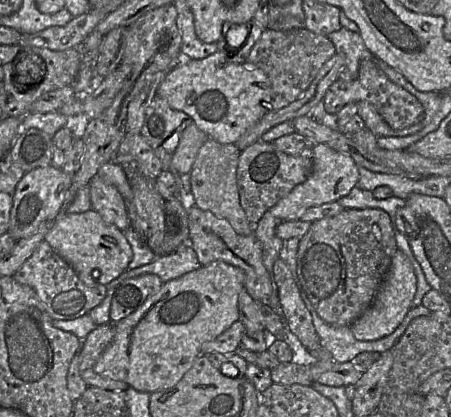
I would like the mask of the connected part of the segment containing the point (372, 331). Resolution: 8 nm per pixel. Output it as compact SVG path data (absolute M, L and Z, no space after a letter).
M398 249L391 261L371 306L350 326L357 340L373 341L392 334L412 307L416 292L416 275L409 258Z

